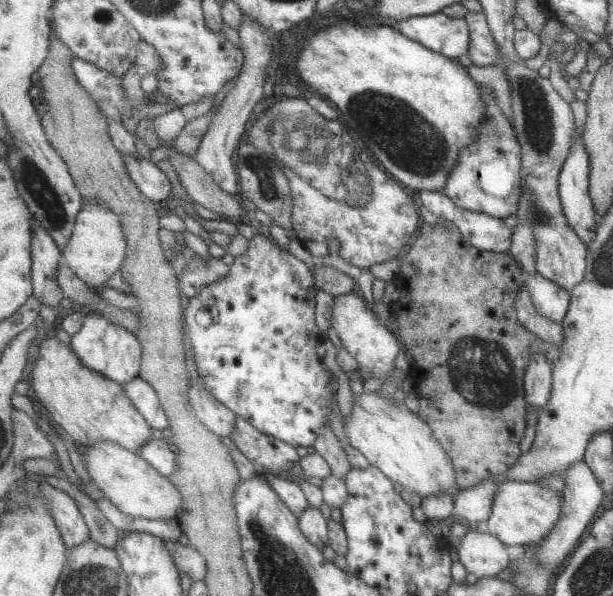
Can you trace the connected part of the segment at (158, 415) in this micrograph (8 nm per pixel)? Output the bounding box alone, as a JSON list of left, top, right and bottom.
[125,376,170,429]

